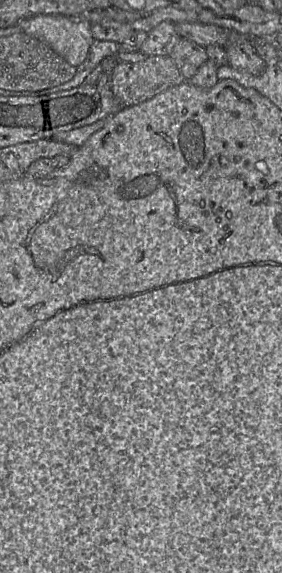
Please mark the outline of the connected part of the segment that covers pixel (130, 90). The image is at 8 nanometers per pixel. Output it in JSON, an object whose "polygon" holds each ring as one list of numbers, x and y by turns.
{"polygon":[[149,56,140,62,119,62,112,72,112,92,124,109,184,81,170,56]]}

